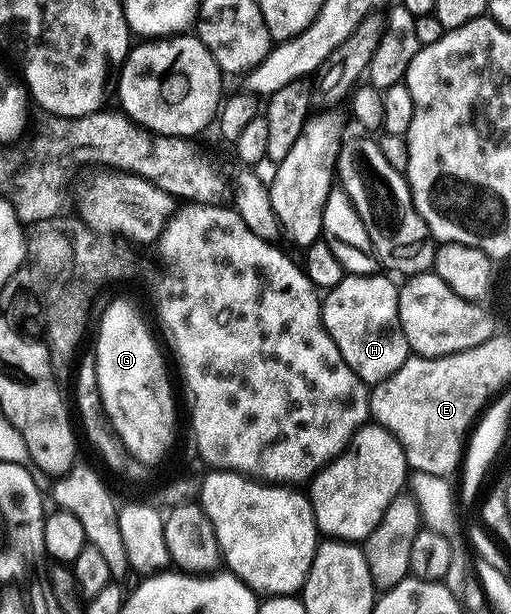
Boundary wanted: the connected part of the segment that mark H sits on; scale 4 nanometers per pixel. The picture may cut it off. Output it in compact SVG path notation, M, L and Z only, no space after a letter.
M381 271L371 275L350 273L335 288L328 290L321 302L325 330L331 339L335 339L339 355L343 355L347 367L351 367L351 371L355 371L355 375L359 375L359 379L370 387L395 375L395 371L399 371L399 367L403 367L405 360L411 356L399 323L398 288L398 282Z

